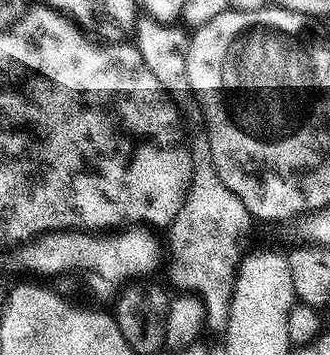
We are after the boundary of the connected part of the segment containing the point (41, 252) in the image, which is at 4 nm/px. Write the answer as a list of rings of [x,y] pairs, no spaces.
[[[132,227],[129,228],[127,231],[116,231],[116,233],[112,237],[106,237],[110,235],[93,235],[91,232],[88,231],[59,231],[57,233],[52,233],[49,235],[43,235],[27,244],[25,248],[21,250],[22,253],[22,261],[24,264],[27,265],[28,268],[32,269],[36,273],[95,273],[94,277],[94,285],[96,288],[99,289],[100,292],[106,293],[109,289],[117,290],[119,287],[125,286],[127,282],[131,279],[138,279],[141,278],[143,275],[142,273],[150,273],[153,271],[154,268],[158,265],[158,260],[161,257],[164,257],[164,249],[158,246],[158,241],[156,238],[152,237],[149,233],[151,233],[147,228],[144,227]]]

